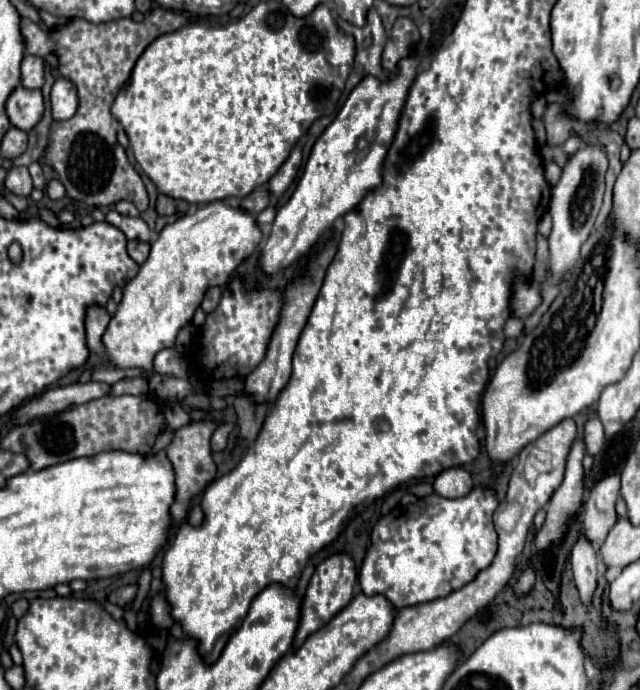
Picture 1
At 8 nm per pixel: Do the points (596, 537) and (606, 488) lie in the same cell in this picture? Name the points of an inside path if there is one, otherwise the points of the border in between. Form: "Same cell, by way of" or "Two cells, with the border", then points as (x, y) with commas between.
Same cell, by way of (608, 517)

